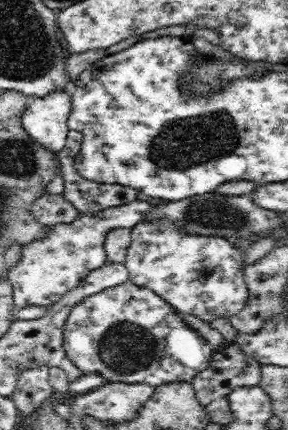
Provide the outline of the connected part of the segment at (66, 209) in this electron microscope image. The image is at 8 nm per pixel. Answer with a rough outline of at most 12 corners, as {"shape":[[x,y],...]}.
{"shape":[[45,193],[31,208],[33,218],[51,227],[81,213],[61,195]]}

